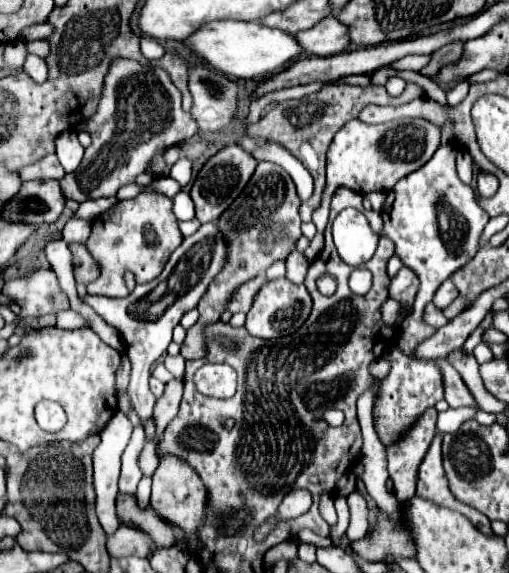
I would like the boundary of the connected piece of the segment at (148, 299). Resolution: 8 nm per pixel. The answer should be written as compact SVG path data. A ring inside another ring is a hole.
M202 224L200 230L188 238L176 248L176 252L170 256L166 268L162 274L148 282L148 284L138 284L134 292L130 292L126 298L108 298L108 296L86 296L84 302L92 306L108 326L116 328L126 344L126 354L132 362L130 370L130 384L128 384L128 394L132 398L132 406L140 418L140 424L134 426L132 438L122 454L122 472L120 472L120 492L122 494L132 494L136 492L136 486L142 478L140 468L136 466L136 456L142 450L144 444L144 422L152 416L154 410L154 394L148 388L150 380L150 366L166 354L168 344L172 342L172 330L174 326L180 324L180 318L186 312L196 308L200 298L206 294L210 282L214 276L224 268L228 262L228 242L218 230L216 224Z

